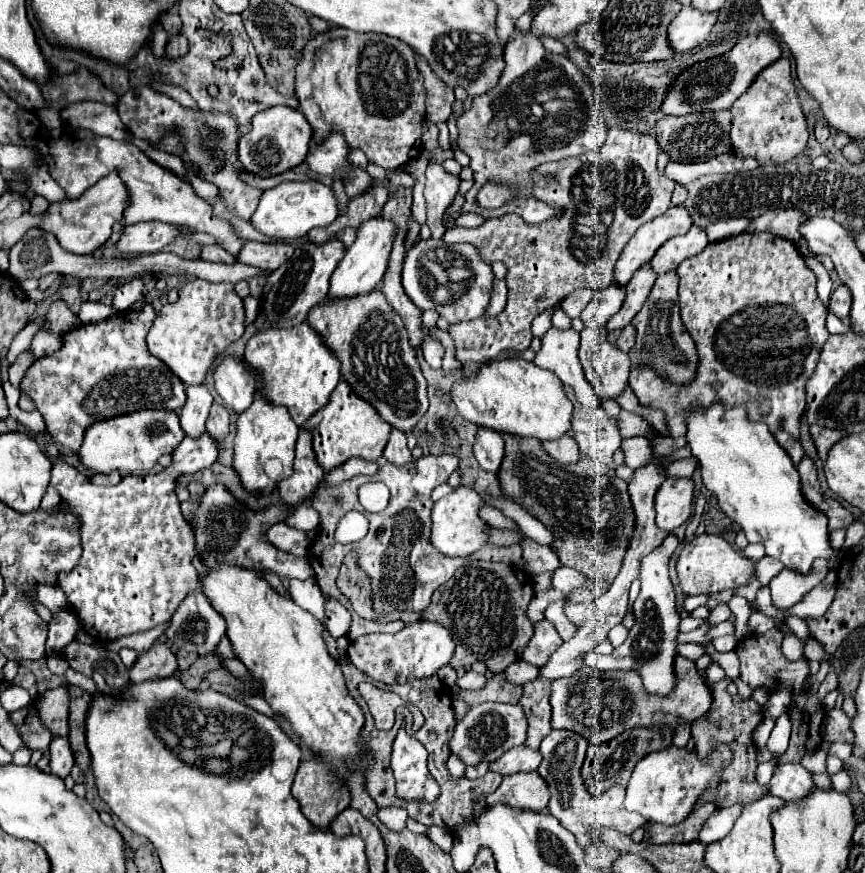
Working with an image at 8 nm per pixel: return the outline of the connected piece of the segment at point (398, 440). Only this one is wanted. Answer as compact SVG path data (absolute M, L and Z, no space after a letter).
M392 429L392 435L390 435L390 441L384 449L384 457L396 465L396 467L404 467L406 463L410 463L412 459L412 453L410 449L406 447L406 433L404 431L398 431L398 429Z

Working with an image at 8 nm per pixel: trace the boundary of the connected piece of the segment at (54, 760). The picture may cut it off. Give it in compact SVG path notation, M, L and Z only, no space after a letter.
M52 737L52 743L50 743L48 751L50 751L50 771L64 779L74 765L74 755L72 755L68 739Z

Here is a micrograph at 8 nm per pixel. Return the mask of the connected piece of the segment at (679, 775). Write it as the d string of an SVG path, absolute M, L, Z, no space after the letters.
M674 745L662 751L648 753L642 761L636 763L632 771L624 807L628 811L640 813L648 823L676 825L682 819L686 819L686 815L696 807L696 801L700 799L700 793L706 787L718 785L720 771L724 765L730 763L730 759L732 759L732 753L726 745L718 745L718 749L710 755L708 761L700 761L696 753L678 749Z

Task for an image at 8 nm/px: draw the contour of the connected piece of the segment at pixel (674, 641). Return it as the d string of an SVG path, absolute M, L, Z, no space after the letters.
M670 533L663 541L663 546L668 551L652 551L650 555L646 555L646 559L642 561L642 573L640 573L642 589L640 589L638 599L632 605L636 623L630 629L626 641L622 645L614 647L614 651L610 655L600 655L598 665L596 665L598 671L610 671L610 669L638 671L644 691L650 695L658 695L658 697L670 695L676 685L674 659L676 659L676 645L678 645L682 617L680 617L680 609L676 605L674 587L672 587L672 581L668 575L668 559L676 551L678 545L680 545L678 537L674 533Z

